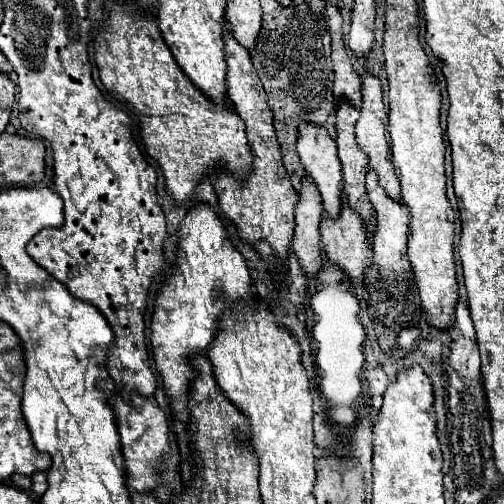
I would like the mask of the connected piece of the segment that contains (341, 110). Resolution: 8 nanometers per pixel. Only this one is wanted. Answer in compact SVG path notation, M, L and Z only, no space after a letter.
M343 98L335 110L335 116L337 116L335 142L339 148L339 160L343 164L343 194L349 206L363 216L365 226L371 236L373 234L373 206L369 206L369 198L365 192L365 172L369 166L369 158L361 150L355 138L355 122L357 122L359 110L347 98Z

